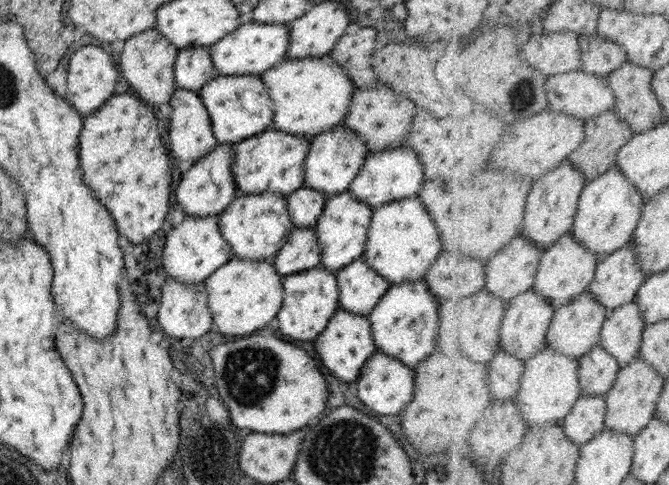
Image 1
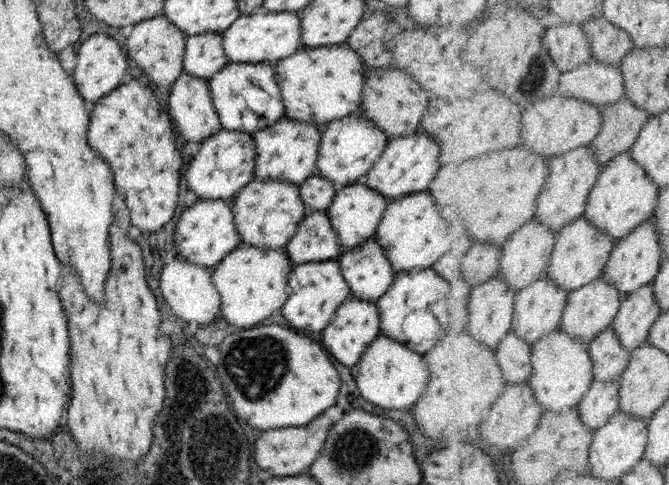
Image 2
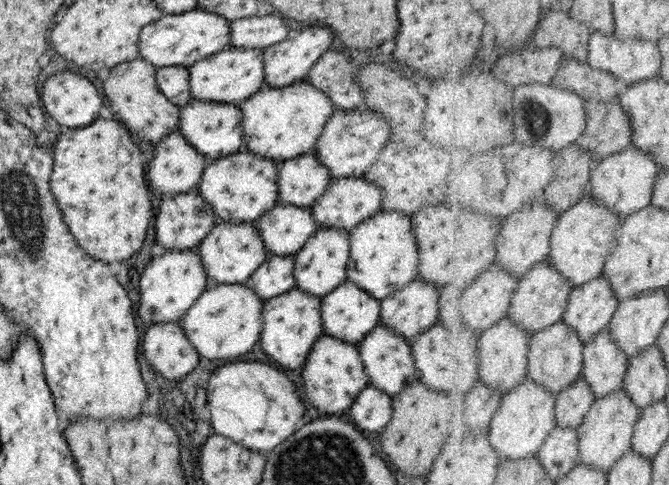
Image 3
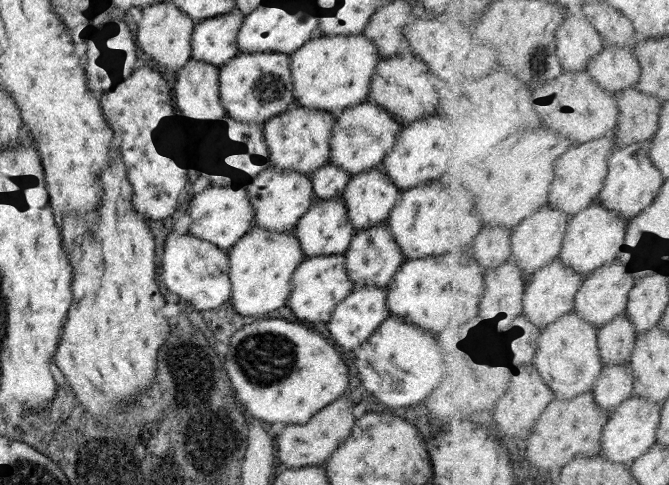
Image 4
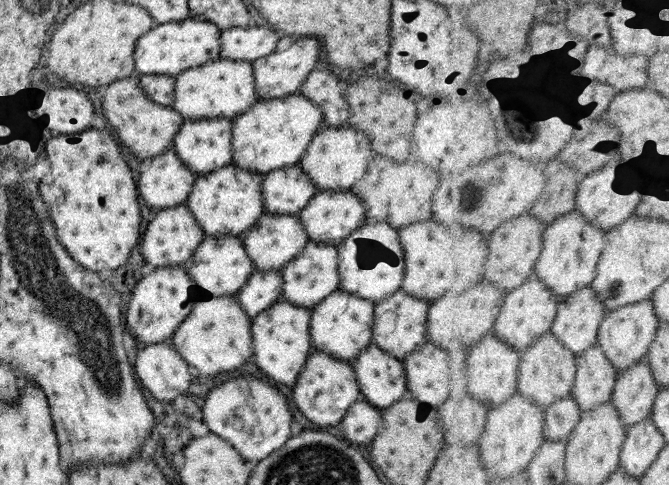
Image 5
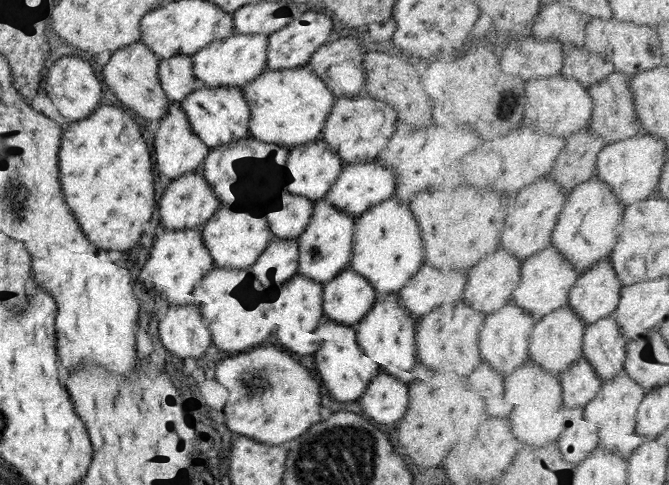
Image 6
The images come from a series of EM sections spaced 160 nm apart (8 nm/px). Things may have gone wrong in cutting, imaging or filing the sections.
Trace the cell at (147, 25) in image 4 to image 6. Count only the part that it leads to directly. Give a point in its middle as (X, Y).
(132, 73)

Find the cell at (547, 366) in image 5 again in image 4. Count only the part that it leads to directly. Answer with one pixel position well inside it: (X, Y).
(606, 293)

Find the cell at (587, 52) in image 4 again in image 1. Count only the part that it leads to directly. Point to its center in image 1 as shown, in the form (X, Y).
(556, 53)

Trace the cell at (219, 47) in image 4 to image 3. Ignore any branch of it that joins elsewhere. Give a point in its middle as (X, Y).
(172, 81)

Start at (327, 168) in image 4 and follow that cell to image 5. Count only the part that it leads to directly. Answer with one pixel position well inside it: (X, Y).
(275, 240)

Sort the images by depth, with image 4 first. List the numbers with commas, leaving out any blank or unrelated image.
4, 2, 1, 6, 3, 5

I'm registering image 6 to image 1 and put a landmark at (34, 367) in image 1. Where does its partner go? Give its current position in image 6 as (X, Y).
(41, 369)

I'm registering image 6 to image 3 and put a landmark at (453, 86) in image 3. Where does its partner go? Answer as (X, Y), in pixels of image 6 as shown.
(446, 84)

